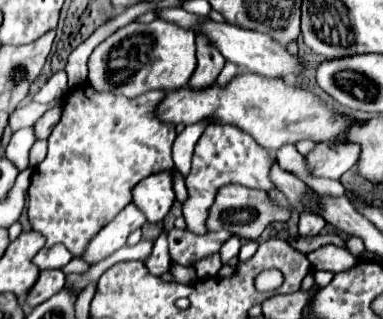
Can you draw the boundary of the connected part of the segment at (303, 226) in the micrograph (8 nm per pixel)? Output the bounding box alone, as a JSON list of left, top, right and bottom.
[298,214,326,236]

